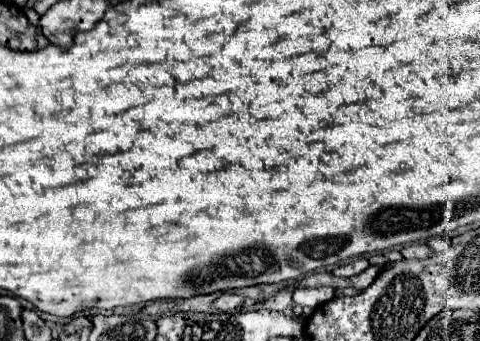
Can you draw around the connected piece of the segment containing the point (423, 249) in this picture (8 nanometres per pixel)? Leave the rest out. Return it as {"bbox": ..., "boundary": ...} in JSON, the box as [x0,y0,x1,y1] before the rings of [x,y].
{"bbox":[401,242,433,258],"boundary":[[[419,242],[419,244],[405,246],[401,250],[401,254],[403,254],[403,258],[429,258],[429,256],[433,256],[433,250],[425,242]]]}

